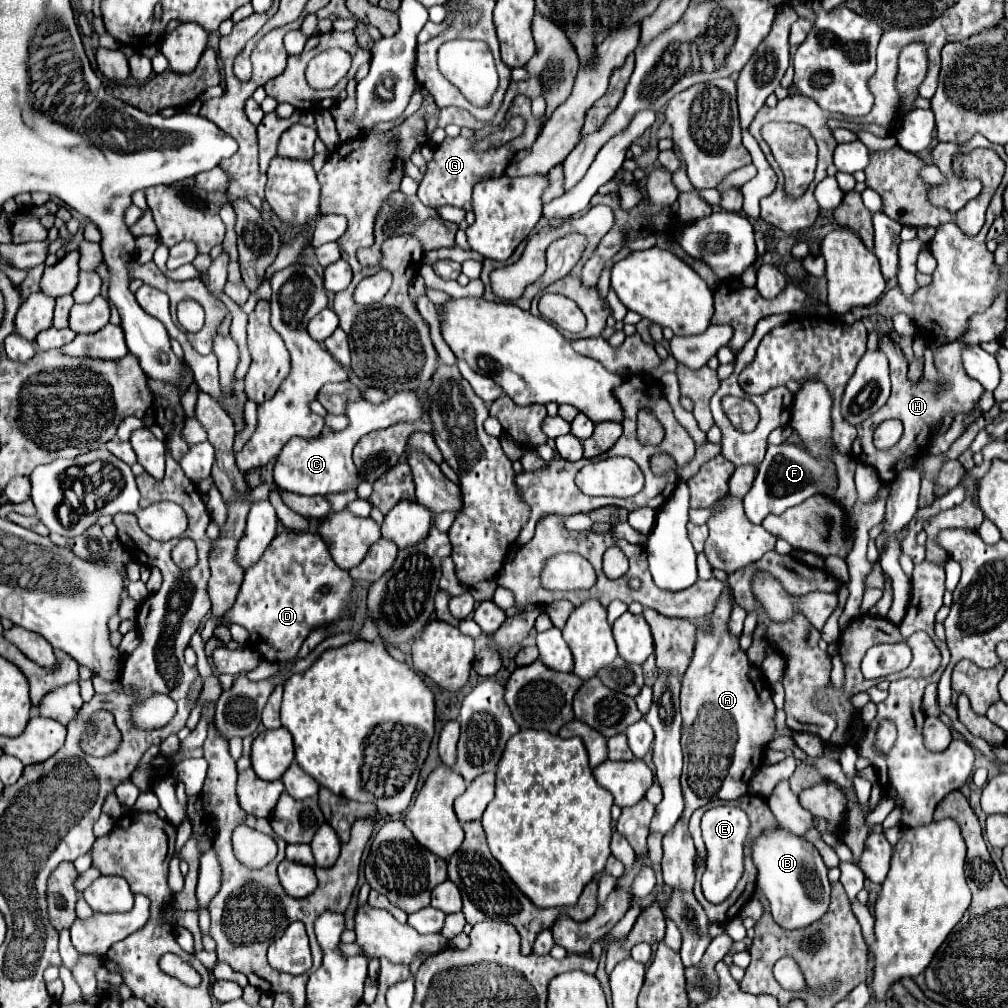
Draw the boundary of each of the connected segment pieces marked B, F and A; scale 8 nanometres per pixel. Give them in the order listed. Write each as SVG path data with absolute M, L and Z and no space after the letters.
M784 830L764 832L752 846L752 858L758 868L758 886L770 902L776 924L786 930L806 928L820 920L830 906L830 882L828 868L824 866L818 850L800 836L792 836Z
M786 442L780 446L770 446L750 492L744 496L744 512L752 524L762 524L768 514L782 514L786 508L792 508L814 494L824 494L832 482L832 472L824 470L824 466L816 462L804 448Z
M728 588L722 592L722 596L720 596L720 600L718 600L718 604L716 604L716 610L710 614L710 620L712 620L712 626L714 626L714 630L712 632L698 632L698 638L696 638L696 648L694 648L694 656L692 656L692 662L690 662L690 666L688 666L688 670L686 670L686 674L682 676L682 692L680 692L680 710L682 710L682 750L684 750L684 772L682 772L682 792L684 792L684 800L686 800L686 808L684 808L684 814L682 814L682 818L680 818L680 822L674 826L674 830L668 834L668 836L664 836L664 840L662 840L662 848L664 848L664 858L662 858L662 872L664 872L664 882L670 886L670 888L688 888L688 892L692 892L694 890L694 880L696 880L696 848L694 848L694 842L692 842L692 836L690 836L690 832L688 832L688 820L690 820L690 816L692 816L692 812L696 810L696 808L700 808L700 806L704 806L704 804L708 804L710 800L714 800L714 798L720 798L720 800L736 800L736 798L740 798L742 794L746 794L748 792L748 782L750 782L750 778L754 776L754 770L756 770L756 764L754 764L754 756L756 754L764 754L764 748L766 748L766 744L772 740L772 734L774 734L774 730L776 730L776 724L774 724L774 712L776 712L776 708L774 708L774 703L772 701L772 692L770 688L766 685L769 685L768 681L762 674L759 668L755 668L748 662L748 658L746 658L746 654L740 650L740 646L736 644L738 640L736 638L732 638L730 634L728 634L728 626L726 626L726 620L728 620L728 616L730 616L730 596L728 596Z

